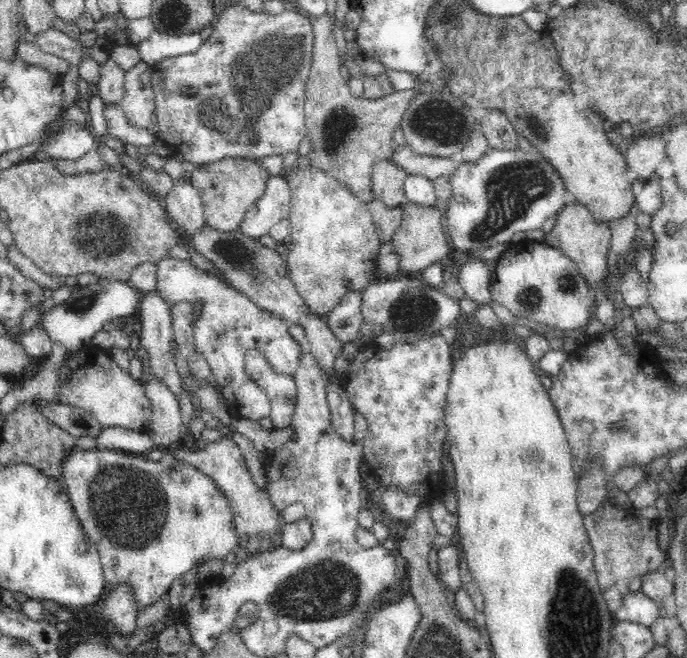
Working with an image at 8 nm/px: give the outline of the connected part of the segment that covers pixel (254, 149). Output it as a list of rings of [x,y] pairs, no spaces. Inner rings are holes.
[[[243,1],[238,2],[238,6],[234,8],[226,8],[222,10],[218,22],[213,26],[212,34],[208,40],[205,40],[200,49],[190,55],[182,55],[176,57],[166,57],[154,64],[150,64],[149,82],[152,83],[152,88],[155,94],[155,118],[159,125],[159,131],[156,133],[157,138],[165,142],[174,152],[182,156],[183,160],[190,161],[195,165],[205,165],[208,163],[222,160],[222,158],[266,158],[266,156],[286,156],[288,152],[298,151],[300,142],[307,136],[307,128],[305,125],[305,108],[306,87],[308,75],[311,70],[311,63],[313,58],[313,42],[315,36],[313,35],[313,24],[306,14],[296,14],[296,10],[284,11],[284,14],[276,16],[276,18],[264,18],[260,16],[260,22],[256,22],[256,11],[244,4]],[[256,24],[264,24],[262,30],[268,24],[276,24],[276,32],[268,34],[266,38],[262,36],[262,40],[256,40]]]

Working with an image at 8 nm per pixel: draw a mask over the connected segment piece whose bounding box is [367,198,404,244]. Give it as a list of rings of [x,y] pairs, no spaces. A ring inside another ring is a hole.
[[[374,198],[372,201],[367,202],[367,207],[372,215],[372,222],[376,227],[380,242],[389,244],[394,232],[402,224],[404,204],[389,207],[382,203],[382,200]]]

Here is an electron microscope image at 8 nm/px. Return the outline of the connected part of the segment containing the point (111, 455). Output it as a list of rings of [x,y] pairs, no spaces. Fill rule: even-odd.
[[[77,445],[70,450],[63,459],[62,482],[67,487],[73,514],[85,535],[96,545],[105,582],[114,587],[125,584],[131,590],[136,607],[154,604],[180,575],[190,571],[196,563],[224,559],[239,546],[230,497],[192,464],[177,460],[167,451],[158,462],[150,462],[142,456],[122,451],[96,448],[84,452]]]

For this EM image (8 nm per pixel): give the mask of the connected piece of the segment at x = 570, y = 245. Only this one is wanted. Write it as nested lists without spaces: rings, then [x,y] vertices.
[[[575,202],[568,204],[559,212],[554,227],[545,234],[545,243],[552,248],[560,249],[572,259],[572,262],[576,263],[577,270],[584,275],[585,282],[598,295],[596,284],[606,278],[604,272],[606,272],[606,258],[608,258],[611,236],[612,231],[608,224],[598,224],[588,208],[582,203]]]

